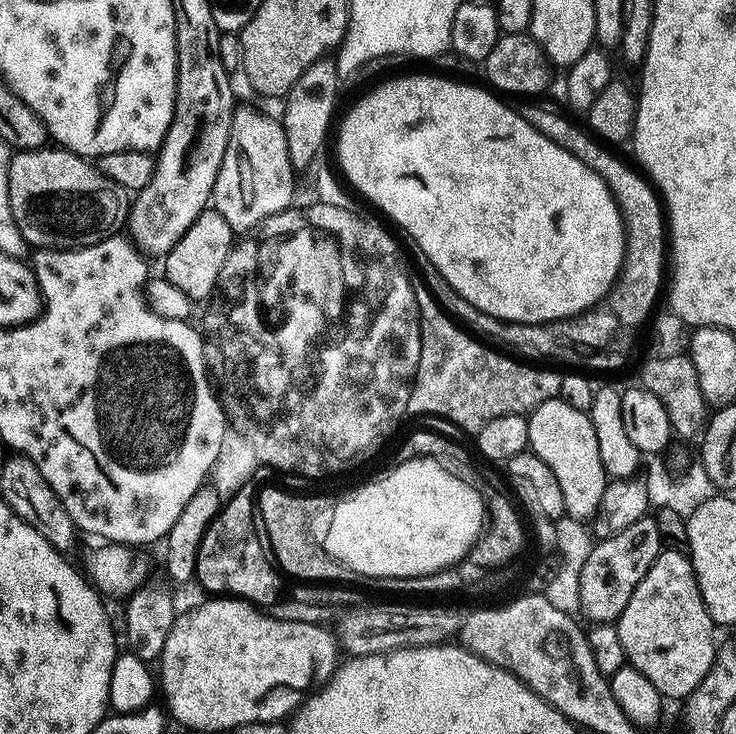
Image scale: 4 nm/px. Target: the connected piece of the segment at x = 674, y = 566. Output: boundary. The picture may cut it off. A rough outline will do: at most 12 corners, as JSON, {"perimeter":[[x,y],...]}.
{"perimeter":[[661,551],[614,624],[627,663],[689,696],[718,645],[691,559]]}

